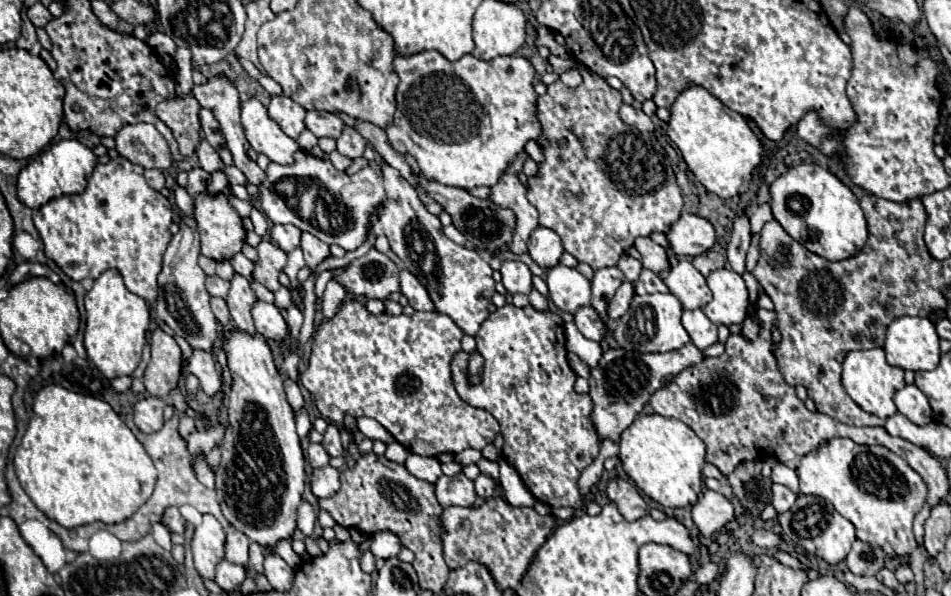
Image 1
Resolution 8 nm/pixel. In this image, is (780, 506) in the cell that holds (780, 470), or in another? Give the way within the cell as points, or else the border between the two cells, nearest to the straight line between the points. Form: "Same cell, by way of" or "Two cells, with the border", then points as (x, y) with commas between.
Two cells, with the border (773, 484), (785, 485), (791, 491), (793, 491), (793, 493), (799, 495)

